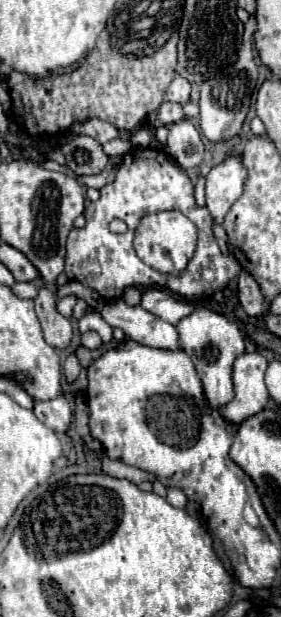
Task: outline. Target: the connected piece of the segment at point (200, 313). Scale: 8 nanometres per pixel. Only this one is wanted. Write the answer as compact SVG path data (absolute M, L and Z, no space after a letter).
M196 306L188 318L182 318L176 324L178 336L180 336L180 348L192 358L192 364L196 372L200 374L202 386L204 386L204 398L208 398L210 406L222 408L232 398L232 364L234 360L244 354L244 336L238 330L238 326L230 320L226 320L222 314L216 314L208 308Z

